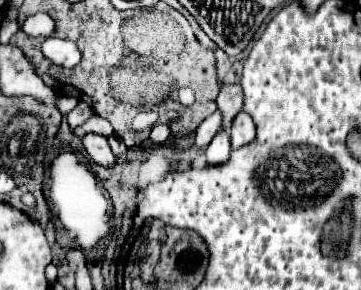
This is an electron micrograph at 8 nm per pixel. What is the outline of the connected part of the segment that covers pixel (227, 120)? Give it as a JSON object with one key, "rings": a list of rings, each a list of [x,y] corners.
{"rings":[[[223,83],[219,97],[217,97],[217,107],[223,113],[223,125],[221,127],[231,127],[233,117],[237,115],[237,111],[241,111],[243,107],[243,99],[241,99],[241,85],[239,83]]]}

